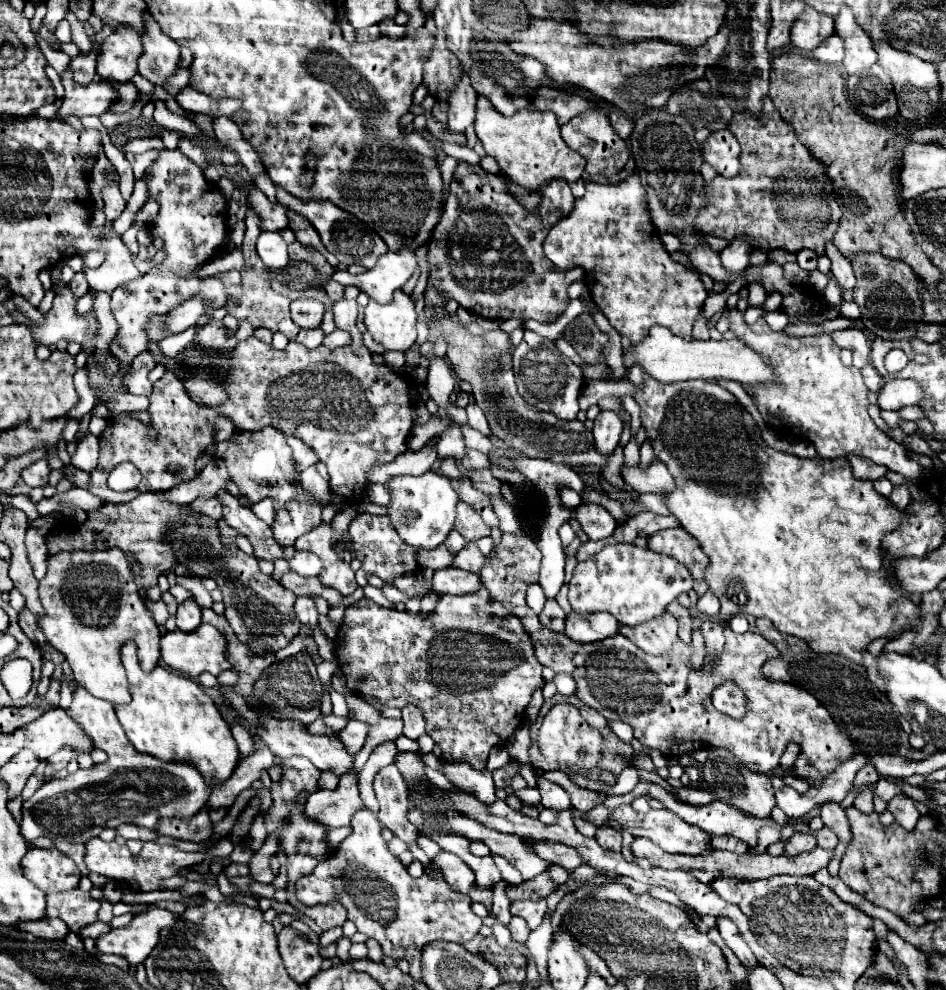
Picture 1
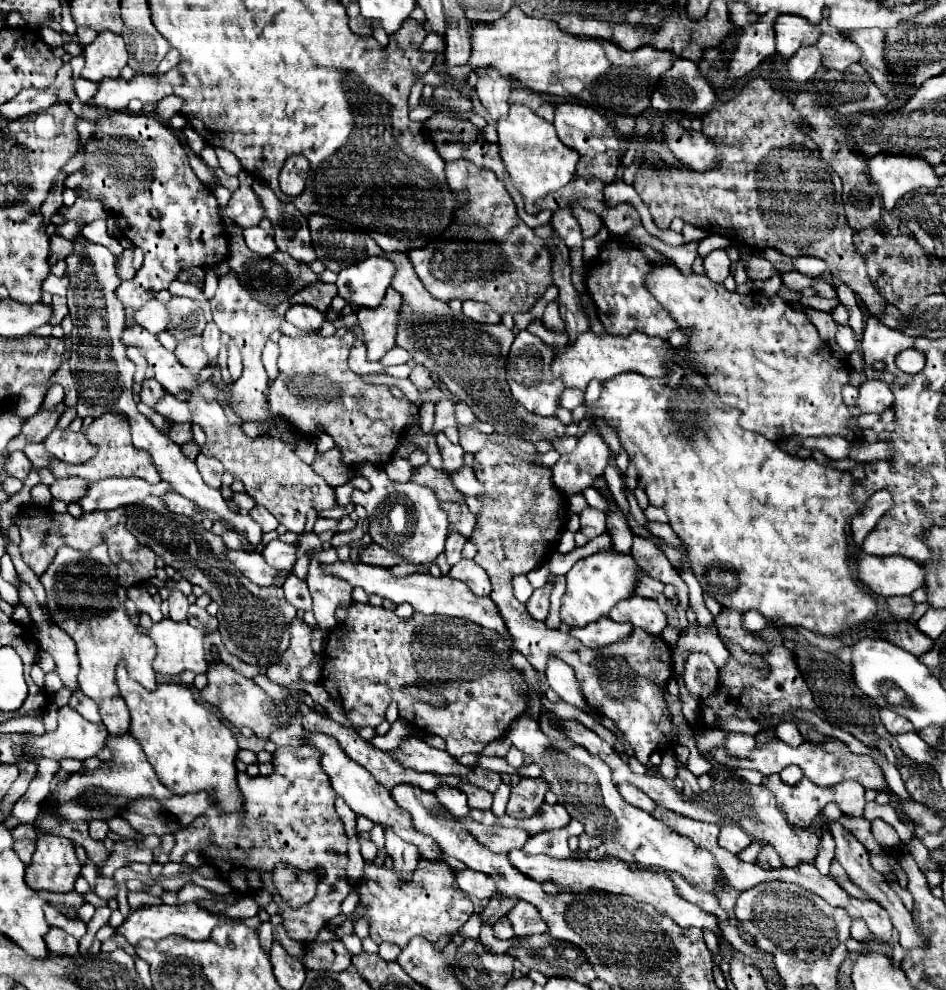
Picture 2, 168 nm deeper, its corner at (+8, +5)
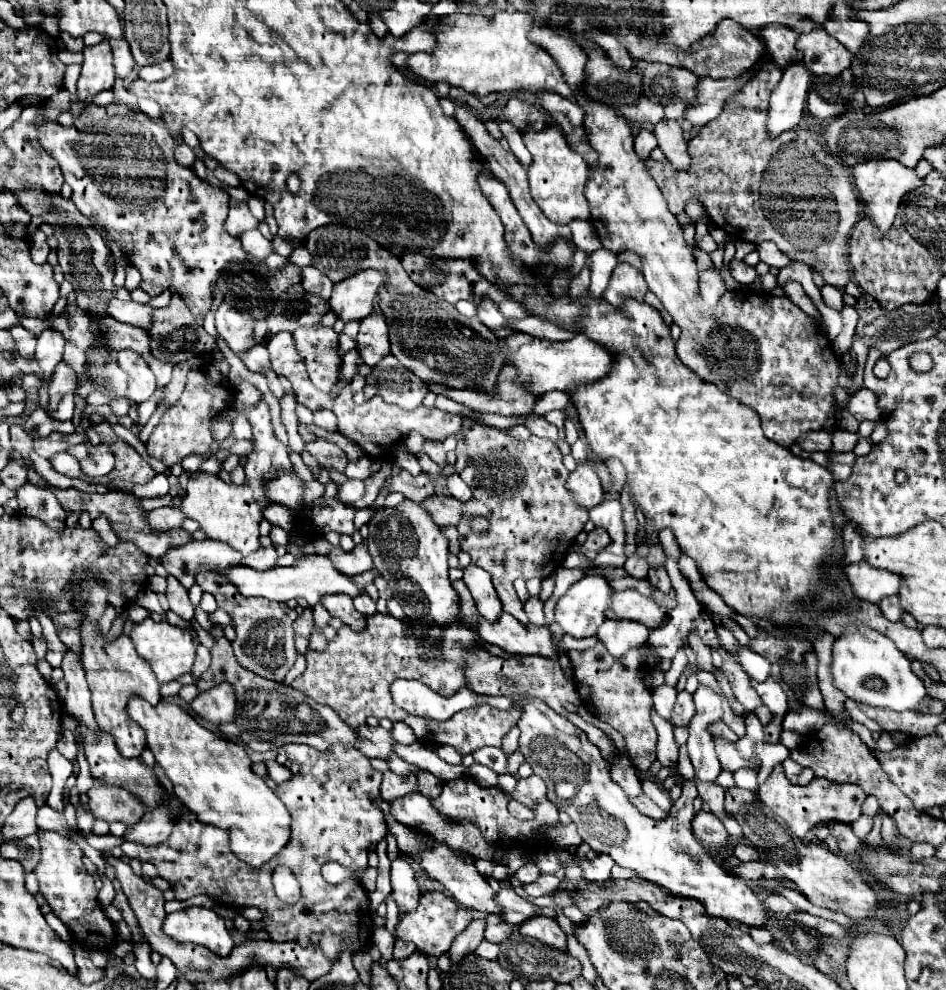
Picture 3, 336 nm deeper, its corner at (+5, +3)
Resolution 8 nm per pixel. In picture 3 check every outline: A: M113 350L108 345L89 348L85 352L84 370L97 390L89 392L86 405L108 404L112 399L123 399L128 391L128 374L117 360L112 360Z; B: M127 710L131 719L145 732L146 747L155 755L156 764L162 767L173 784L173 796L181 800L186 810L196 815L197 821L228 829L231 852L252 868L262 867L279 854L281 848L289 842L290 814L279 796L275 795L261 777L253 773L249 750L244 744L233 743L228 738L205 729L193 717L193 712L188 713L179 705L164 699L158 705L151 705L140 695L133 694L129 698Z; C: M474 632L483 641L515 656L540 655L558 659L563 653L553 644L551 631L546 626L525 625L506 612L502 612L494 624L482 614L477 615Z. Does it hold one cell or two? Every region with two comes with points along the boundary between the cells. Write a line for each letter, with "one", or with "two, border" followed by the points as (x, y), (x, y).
A: one
B: one
C: one

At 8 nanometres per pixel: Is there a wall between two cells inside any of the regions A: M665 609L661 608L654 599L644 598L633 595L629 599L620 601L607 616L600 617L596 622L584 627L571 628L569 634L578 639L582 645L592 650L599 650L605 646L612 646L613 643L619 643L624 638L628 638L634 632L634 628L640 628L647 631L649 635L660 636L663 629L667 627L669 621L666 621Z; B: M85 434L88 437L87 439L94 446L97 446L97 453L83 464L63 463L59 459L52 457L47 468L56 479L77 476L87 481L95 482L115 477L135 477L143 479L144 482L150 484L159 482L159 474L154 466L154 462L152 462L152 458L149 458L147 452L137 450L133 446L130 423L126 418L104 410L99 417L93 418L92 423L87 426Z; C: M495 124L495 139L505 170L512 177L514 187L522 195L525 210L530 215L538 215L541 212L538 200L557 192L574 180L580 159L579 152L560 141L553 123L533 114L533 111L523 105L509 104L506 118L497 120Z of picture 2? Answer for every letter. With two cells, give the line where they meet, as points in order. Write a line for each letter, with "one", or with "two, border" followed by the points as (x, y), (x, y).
A: two, border (607, 616), (613, 620), (629, 622), (633, 628)
B: one
C: one

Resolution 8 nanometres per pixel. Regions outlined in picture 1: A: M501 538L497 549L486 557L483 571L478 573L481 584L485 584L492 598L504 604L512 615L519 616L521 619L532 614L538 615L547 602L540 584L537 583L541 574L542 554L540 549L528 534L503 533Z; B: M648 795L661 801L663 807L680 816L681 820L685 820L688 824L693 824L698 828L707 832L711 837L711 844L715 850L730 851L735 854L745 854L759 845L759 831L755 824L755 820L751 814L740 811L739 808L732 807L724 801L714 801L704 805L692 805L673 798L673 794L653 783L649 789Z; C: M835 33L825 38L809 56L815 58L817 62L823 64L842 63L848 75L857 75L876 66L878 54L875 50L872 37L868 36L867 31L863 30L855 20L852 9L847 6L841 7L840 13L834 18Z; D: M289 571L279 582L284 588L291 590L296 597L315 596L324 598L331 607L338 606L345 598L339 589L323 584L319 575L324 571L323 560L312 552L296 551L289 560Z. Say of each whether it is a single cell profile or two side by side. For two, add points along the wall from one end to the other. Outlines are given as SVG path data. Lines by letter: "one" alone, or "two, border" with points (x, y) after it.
A: two, border (536, 583), (532, 583), (525, 592), (525, 601), (533, 613)
B: two, border (710, 836), (715, 834), (734, 835), (742, 839), (752, 849)
C: two, border (835, 33), (841, 37), (844, 44), (842, 62)
D: two, border (289, 569), (299, 575), (318, 577)

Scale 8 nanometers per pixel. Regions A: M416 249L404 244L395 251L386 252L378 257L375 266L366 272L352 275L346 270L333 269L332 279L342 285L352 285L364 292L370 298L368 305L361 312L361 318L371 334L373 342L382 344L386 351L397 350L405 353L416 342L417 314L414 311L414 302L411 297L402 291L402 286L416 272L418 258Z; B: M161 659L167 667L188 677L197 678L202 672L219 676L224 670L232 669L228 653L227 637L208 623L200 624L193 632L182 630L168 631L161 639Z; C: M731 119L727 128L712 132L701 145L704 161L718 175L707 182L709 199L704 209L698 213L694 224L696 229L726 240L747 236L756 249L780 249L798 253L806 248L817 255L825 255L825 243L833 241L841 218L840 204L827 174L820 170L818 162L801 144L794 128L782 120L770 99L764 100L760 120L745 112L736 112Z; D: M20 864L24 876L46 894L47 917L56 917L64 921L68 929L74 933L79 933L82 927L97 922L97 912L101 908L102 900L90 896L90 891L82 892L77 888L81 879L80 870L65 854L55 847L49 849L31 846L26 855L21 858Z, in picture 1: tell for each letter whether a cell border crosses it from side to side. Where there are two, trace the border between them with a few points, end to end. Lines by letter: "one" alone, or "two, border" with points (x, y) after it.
A: two, border (401, 289), (396, 289), (385, 302), (373, 298), (370, 299)
B: one
C: two, border (727, 128), (736, 136), (739, 143), (740, 165), (737, 173), (733, 176), (718, 175)
D: two, border (76, 887), (64, 891), (51, 892), (46, 895)

